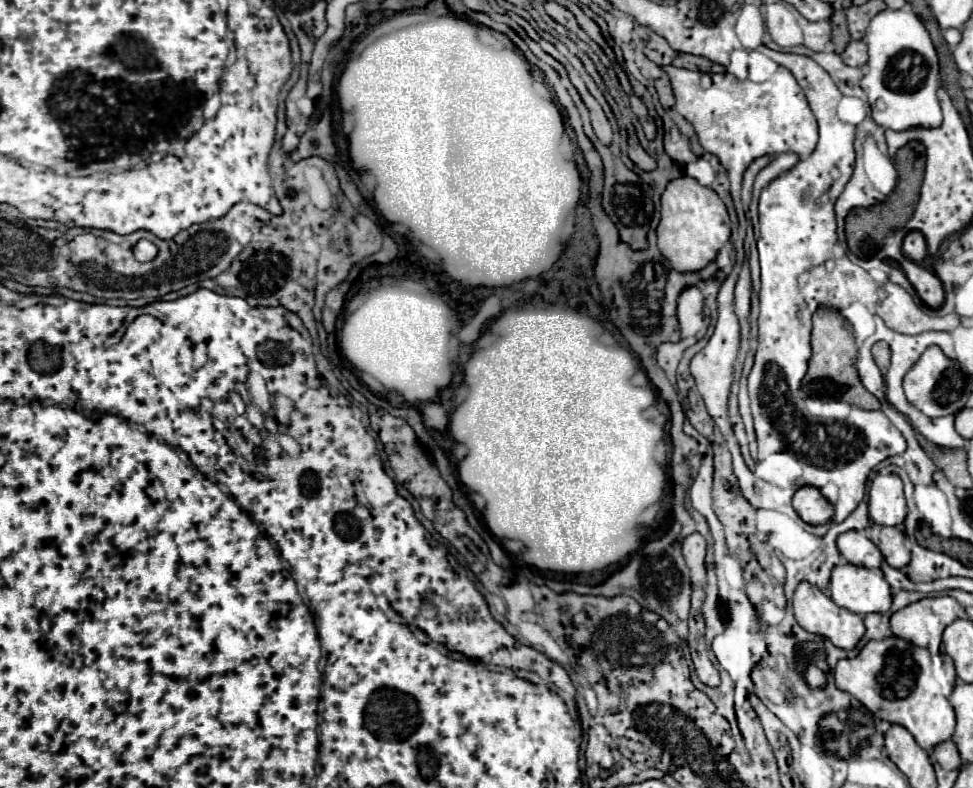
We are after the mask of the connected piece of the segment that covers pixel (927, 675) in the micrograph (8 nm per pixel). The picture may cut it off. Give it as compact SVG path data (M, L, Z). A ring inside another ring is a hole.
M899 637L869 641L855 659L841 659L833 675L837 689L859 699L875 717L905 727L925 751L951 739L955 713L947 691L931 681L933 665L927 649Z

